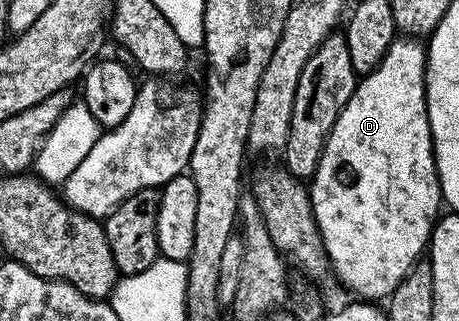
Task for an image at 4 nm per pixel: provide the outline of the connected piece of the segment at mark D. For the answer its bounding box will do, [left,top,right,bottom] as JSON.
[308,35,443,299]

